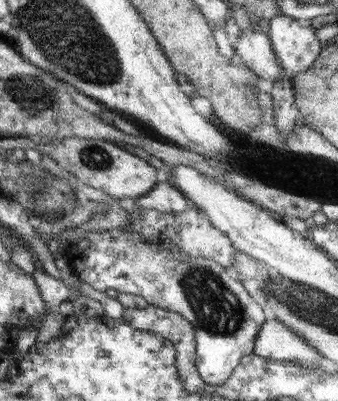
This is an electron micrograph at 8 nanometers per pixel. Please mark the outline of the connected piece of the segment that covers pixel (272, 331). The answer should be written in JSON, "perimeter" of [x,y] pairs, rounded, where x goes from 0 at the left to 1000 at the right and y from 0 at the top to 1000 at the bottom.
{"perimeter":[[[825,796],[775,813],[751,883],[799,898],[879,903],[902,918],[947,918],[950,885],[893,838],[873,833]]]}

